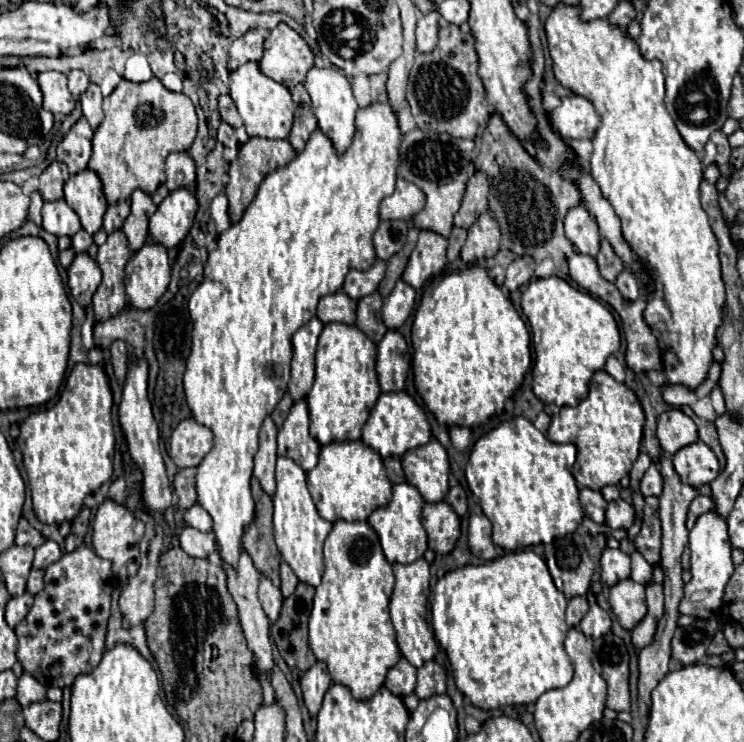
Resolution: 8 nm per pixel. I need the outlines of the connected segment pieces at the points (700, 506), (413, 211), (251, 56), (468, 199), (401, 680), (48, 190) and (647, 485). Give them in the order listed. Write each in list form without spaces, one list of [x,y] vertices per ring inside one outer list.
[[[696,496],[696,498],[692,500],[692,504],[690,504],[690,510],[688,510],[686,528],[688,528],[688,530],[692,530],[692,526],[694,526],[694,522],[696,522],[696,518],[698,518],[700,514],[704,514],[704,512],[712,510],[712,508],[714,508],[714,502],[712,502],[712,498],[710,498],[710,496]]]
[[[398,178],[396,190],[392,196],[386,196],[380,202],[380,218],[382,220],[412,220],[424,208],[426,196],[416,186],[404,178]]]
[[[250,28],[246,34],[236,38],[230,46],[230,62],[228,70],[236,70],[244,62],[258,62],[262,58],[262,46],[264,46],[264,34],[258,28]]]
[[[476,172],[466,186],[466,194],[460,210],[454,216],[454,224],[460,228],[470,228],[474,220],[486,210],[488,210],[488,180],[484,172]]]
[[[400,658],[400,662],[388,670],[384,686],[396,696],[406,696],[406,694],[414,692],[416,668],[406,658]]]
[[[54,160],[42,174],[40,174],[40,194],[44,200],[60,200],[64,194],[62,194],[62,188],[64,188],[64,182],[66,182],[66,176],[62,172],[62,166],[58,160]]]
[[[652,464],[652,466],[646,470],[646,474],[644,474],[642,482],[640,482],[640,488],[642,488],[642,492],[644,492],[646,496],[648,496],[648,494],[654,494],[654,492],[656,492],[656,496],[660,494],[662,476],[660,476],[660,470],[658,470],[656,464]]]

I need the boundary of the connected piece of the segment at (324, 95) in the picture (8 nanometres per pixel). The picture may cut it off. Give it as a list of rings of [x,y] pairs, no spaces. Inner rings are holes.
[[[310,68],[310,72],[306,74],[304,80],[304,88],[308,90],[310,98],[312,98],[312,110],[318,118],[318,126],[330,136],[330,140],[334,142],[334,148],[342,154],[354,136],[354,116],[358,110],[358,104],[352,96],[350,90],[350,82],[344,74],[340,74],[340,70],[334,68]]]

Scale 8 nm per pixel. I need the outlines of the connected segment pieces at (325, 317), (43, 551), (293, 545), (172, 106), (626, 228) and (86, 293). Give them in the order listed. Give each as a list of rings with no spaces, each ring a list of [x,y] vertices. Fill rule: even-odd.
[[[342,290],[322,296],[318,302],[318,314],[316,314],[324,324],[330,322],[344,322],[344,324],[354,324],[356,322],[356,302],[350,300]]]
[[[46,540],[42,546],[36,548],[36,556],[34,556],[34,568],[48,568],[52,562],[56,562],[62,556],[58,542],[54,540]]]
[[[280,456],[276,462],[276,492],[272,496],[274,500],[274,540],[282,554],[282,560],[286,560],[298,580],[318,586],[322,572],[324,572],[324,558],[322,558],[322,544],[332,530],[332,524],[322,520],[312,496],[306,488],[306,472],[290,458]]]
[[[122,78],[114,92],[104,98],[104,114],[92,138],[88,168],[100,176],[108,204],[128,200],[136,188],[154,194],[166,180],[164,162],[168,154],[188,150],[196,138],[198,118],[192,100],[182,92],[164,88],[158,78],[140,84]]]
[[[556,4],[550,12],[550,16],[546,18],[546,38],[548,38],[548,50],[550,50],[550,56],[552,56],[552,70],[554,70],[554,76],[556,80],[572,90],[574,94],[578,96],[584,96],[586,100],[590,100],[596,108],[596,112],[600,114],[600,128],[596,130],[596,136],[592,140],[594,144],[594,154],[590,158],[590,166],[592,166],[592,176],[594,180],[598,182],[600,190],[602,190],[602,196],[614,206],[620,222],[622,222],[622,234],[626,238],[626,242],[632,246],[632,250],[642,258],[644,262],[644,268],[648,270],[650,274],[650,284],[644,288],[646,290],[646,296],[648,296],[648,306],[646,306],[646,322],[648,326],[654,328],[654,334],[660,342],[660,348],[662,348],[662,362],[664,362],[664,374],[668,378],[668,384],[684,384],[688,388],[696,388],[704,382],[706,374],[708,374],[708,368],[710,364],[714,362],[712,360],[712,348],[716,346],[716,328],[722,324],[722,308],[724,308],[724,300],[726,300],[726,294],[724,294],[724,284],[722,284],[722,276],[720,276],[720,260],[718,260],[718,242],[714,238],[714,232],[708,224],[708,216],[706,212],[702,210],[700,206],[700,180],[702,180],[702,164],[696,156],[694,150],[690,150],[686,146],[686,142],[682,140],[680,132],[676,130],[676,124],[672,120],[672,116],[668,114],[666,106],[664,106],[664,76],[662,76],[662,64],[660,60],[646,60],[640,50],[638,50],[638,44],[628,36],[626,28],[620,28],[620,26],[614,26],[610,24],[608,18],[602,18],[602,20],[590,20],[590,22],[584,22],[580,18],[580,4]],[[658,324],[664,324],[664,328],[656,328]]]
[[[88,252],[76,254],[74,262],[68,268],[68,286],[80,306],[90,304],[100,280],[102,280],[102,272],[100,272],[96,260],[90,258]]]

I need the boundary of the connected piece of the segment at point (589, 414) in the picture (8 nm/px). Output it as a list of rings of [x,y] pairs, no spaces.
[[[600,370],[590,382],[590,394],[576,408],[564,406],[553,416],[547,437],[558,444],[576,444],[578,456],[572,467],[578,487],[602,490],[608,484],[618,484],[626,476],[640,454],[644,412],[636,394],[616,382],[608,372]]]

